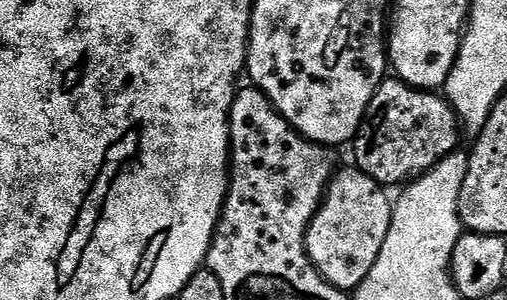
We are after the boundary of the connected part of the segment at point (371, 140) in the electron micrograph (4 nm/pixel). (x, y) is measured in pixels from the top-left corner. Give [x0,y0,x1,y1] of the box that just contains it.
[352,78,460,186]

